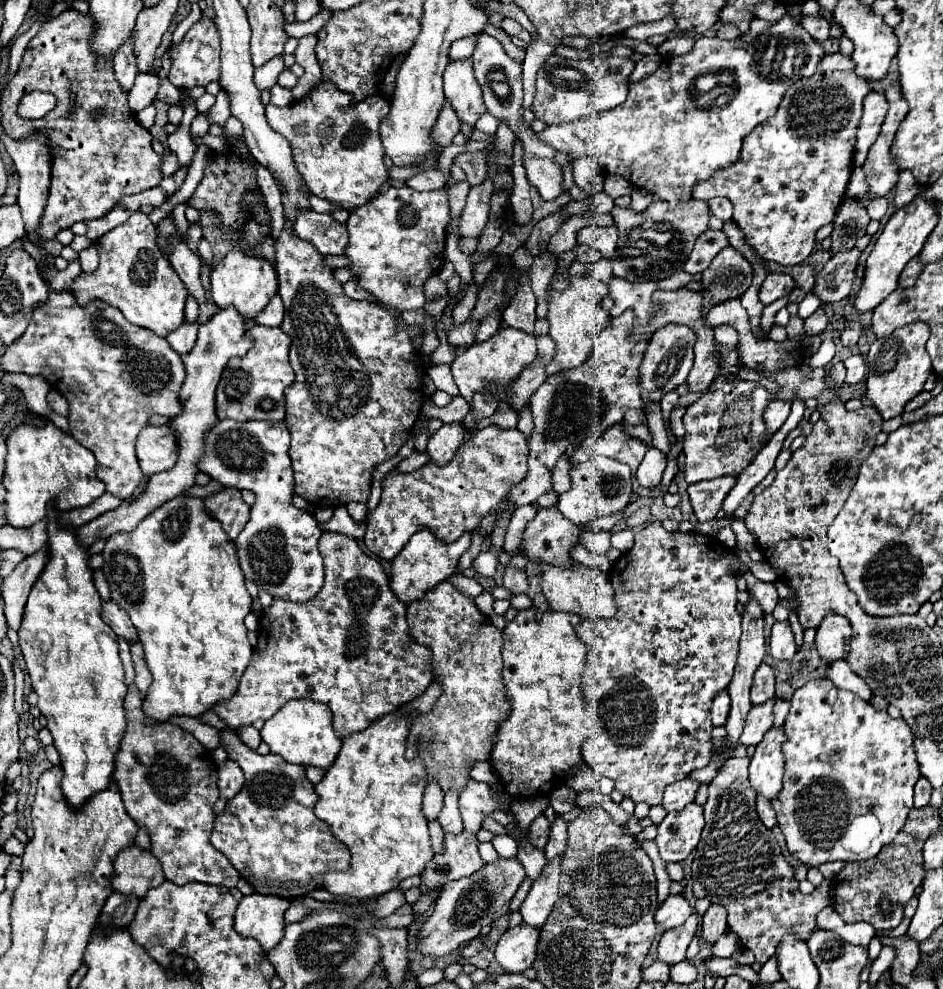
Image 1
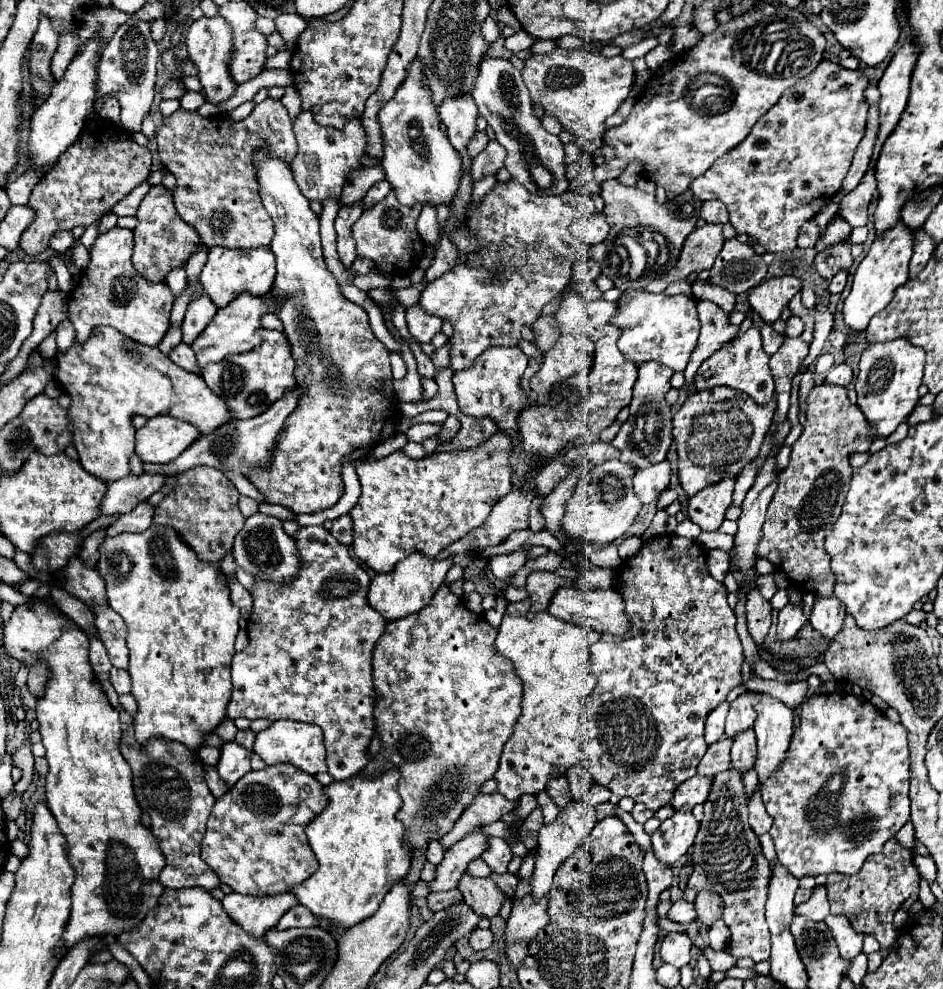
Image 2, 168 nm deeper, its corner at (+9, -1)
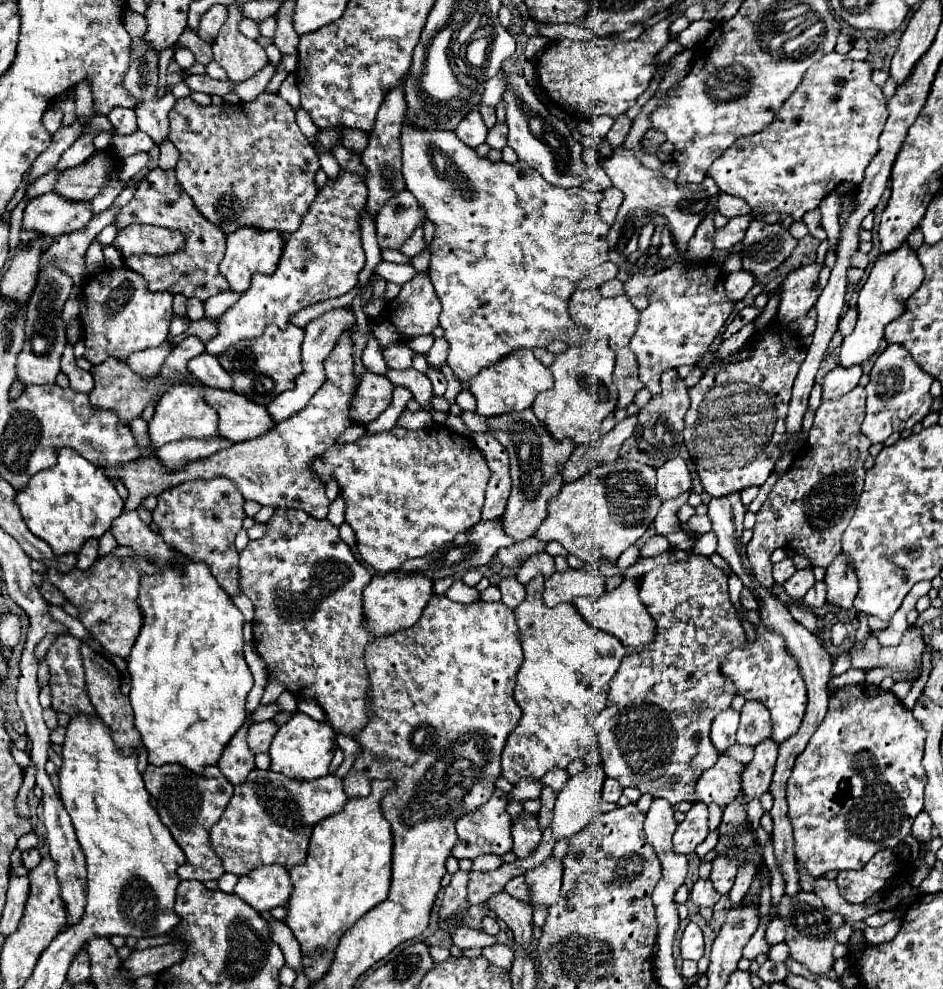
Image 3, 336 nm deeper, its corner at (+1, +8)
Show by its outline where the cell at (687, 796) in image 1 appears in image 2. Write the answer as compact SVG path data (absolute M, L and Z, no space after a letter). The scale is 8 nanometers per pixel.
M697 775L693 779L687 779L673 793L671 807L675 811L691 811L697 803L705 803L711 789L711 781L713 781L711 777L697 777Z

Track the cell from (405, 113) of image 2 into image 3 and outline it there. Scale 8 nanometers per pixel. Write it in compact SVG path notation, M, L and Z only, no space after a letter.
M405 126L401 148L407 190L413 192L425 216L435 224L427 274L443 304L439 324L451 346L447 362L461 382L471 380L483 368L523 348L547 348L553 340L579 346L605 338L599 330L577 326L569 316L569 298L577 290L577 282L585 278L589 270L609 260L607 234L611 226L597 218L601 192L551 186L537 170L525 166L521 160L507 164L503 160L491 162L489 158L481 158L453 132L429 132Z

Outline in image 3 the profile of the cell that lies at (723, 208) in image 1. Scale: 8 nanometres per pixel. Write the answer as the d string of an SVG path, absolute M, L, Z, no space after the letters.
M721 194L721 196L719 196L719 212L721 212L723 216L727 216L727 218L741 216L741 214L751 214L749 204L747 204L743 198L729 196L729 194Z

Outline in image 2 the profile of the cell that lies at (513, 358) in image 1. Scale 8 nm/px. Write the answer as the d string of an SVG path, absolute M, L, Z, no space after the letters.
M489 347L485 349L469 369L457 371L453 375L453 385L457 391L459 407L465 415L473 417L491 417L497 427L505 433L517 431L519 413L531 403L531 399L523 393L519 381L527 369L527 355L519 347Z

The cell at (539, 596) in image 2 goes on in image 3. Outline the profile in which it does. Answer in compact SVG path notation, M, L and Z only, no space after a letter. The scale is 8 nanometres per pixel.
M593 564L581 570L569 568L567 572L555 572L551 578L547 578L543 602L545 606L557 606L561 602L573 602L579 596L599 598L601 594L605 594L605 578Z

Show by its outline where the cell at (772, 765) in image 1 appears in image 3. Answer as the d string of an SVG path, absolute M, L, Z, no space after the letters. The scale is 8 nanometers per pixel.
M763 624L755 630L755 640L747 642L745 646L731 650L731 654L725 658L725 662L721 664L721 672L733 680L737 692L745 698L745 700L757 700L761 704L767 706L769 714L771 714L771 722L773 722L773 742L781 744L787 738L791 738L797 728L801 726L801 718L805 716L805 680L801 678L801 672L797 670L797 660L789 654L785 640L781 638L781 634L765 628Z

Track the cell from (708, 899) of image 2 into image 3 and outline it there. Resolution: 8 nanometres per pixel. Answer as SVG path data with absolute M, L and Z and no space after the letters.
M717 856L713 860L713 870L711 870L711 882L719 894L727 894L735 882L737 874L737 862L729 862L729 858Z

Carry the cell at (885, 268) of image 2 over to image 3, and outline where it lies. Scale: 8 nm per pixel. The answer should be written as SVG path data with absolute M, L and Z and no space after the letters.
M903 244L901 248L897 248L891 254L881 254L879 256L879 260L875 262L865 286L859 292L857 326L849 336L845 336L845 340L841 344L839 364L843 368L861 366L865 360L869 360L877 352L877 348L883 340L885 326L889 322L897 320L905 312L907 298L917 290L917 286L921 286L921 282L923 282L923 268L917 260L917 254L907 244Z

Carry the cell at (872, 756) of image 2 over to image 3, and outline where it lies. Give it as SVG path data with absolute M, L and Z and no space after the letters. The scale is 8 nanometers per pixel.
M873 684L845 686L831 694L825 720L797 758L787 782L789 820L793 824L797 860L819 878L831 870L861 870L879 850L895 848L911 834L915 816L923 810L925 770L921 764L925 728L893 694Z

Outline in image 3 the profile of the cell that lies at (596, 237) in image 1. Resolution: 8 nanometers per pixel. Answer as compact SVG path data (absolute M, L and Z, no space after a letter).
M611 186L611 188L607 188L607 190L603 192L603 200L599 202L599 216L601 216L603 222L613 224L617 212L619 212L621 200L623 200L623 194L621 194L621 190L617 190L615 186Z

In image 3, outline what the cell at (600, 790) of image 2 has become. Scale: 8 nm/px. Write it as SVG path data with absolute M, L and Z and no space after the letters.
M613 778L605 780L605 786L603 786L603 800L605 802L617 802L621 792L623 792L623 788L617 780L613 780Z

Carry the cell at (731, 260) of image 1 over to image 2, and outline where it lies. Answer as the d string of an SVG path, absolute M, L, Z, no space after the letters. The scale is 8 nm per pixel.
M729 239L717 255L707 283L739 295L757 287L765 279L765 273L767 265L761 261L757 249Z

